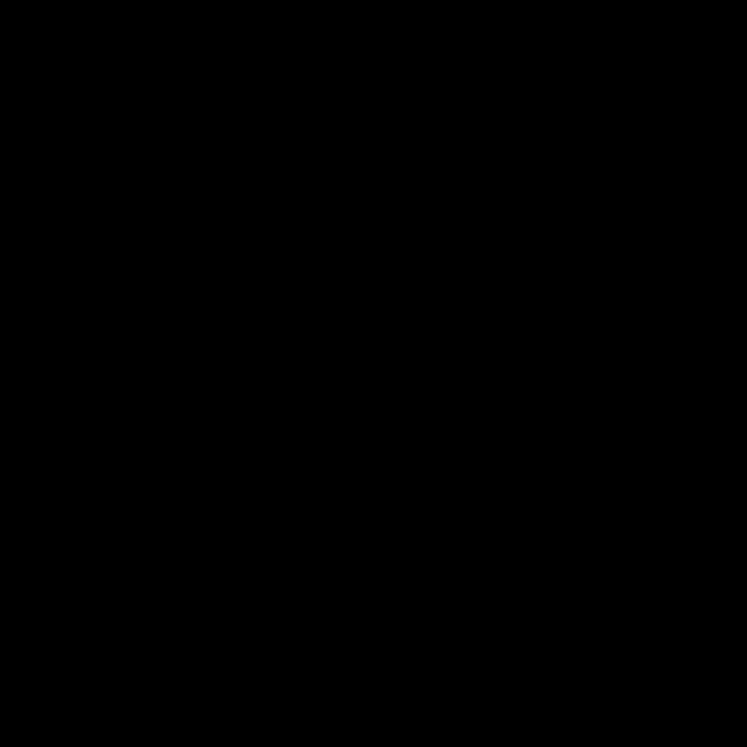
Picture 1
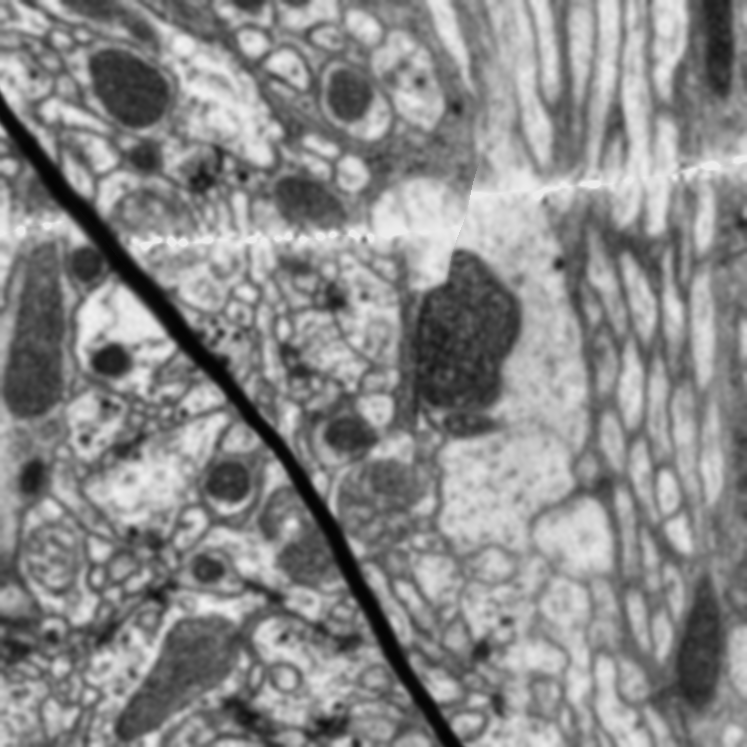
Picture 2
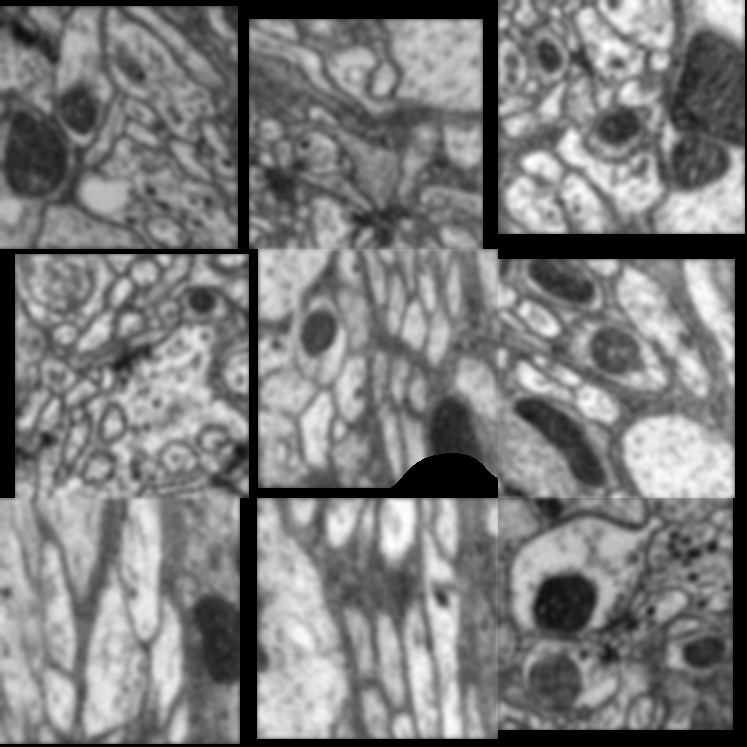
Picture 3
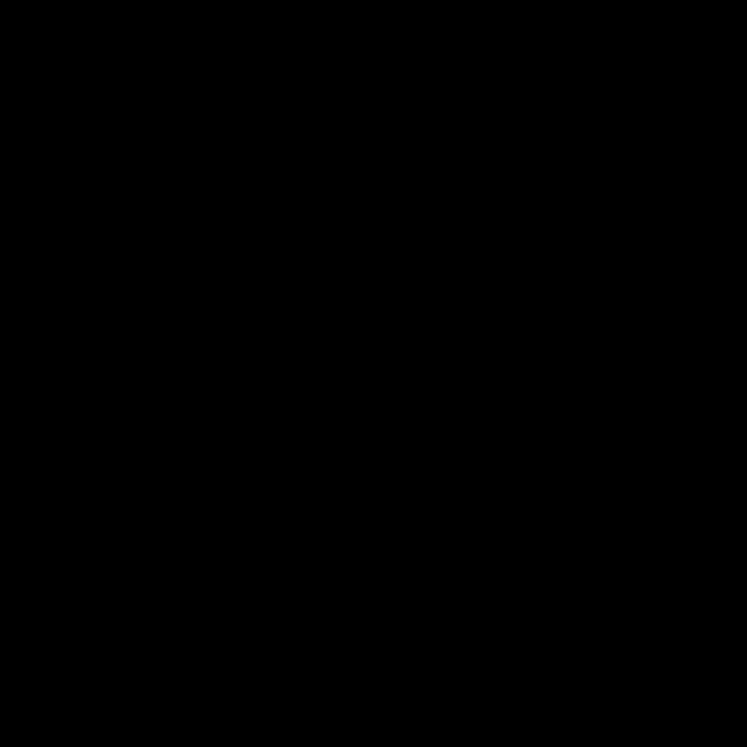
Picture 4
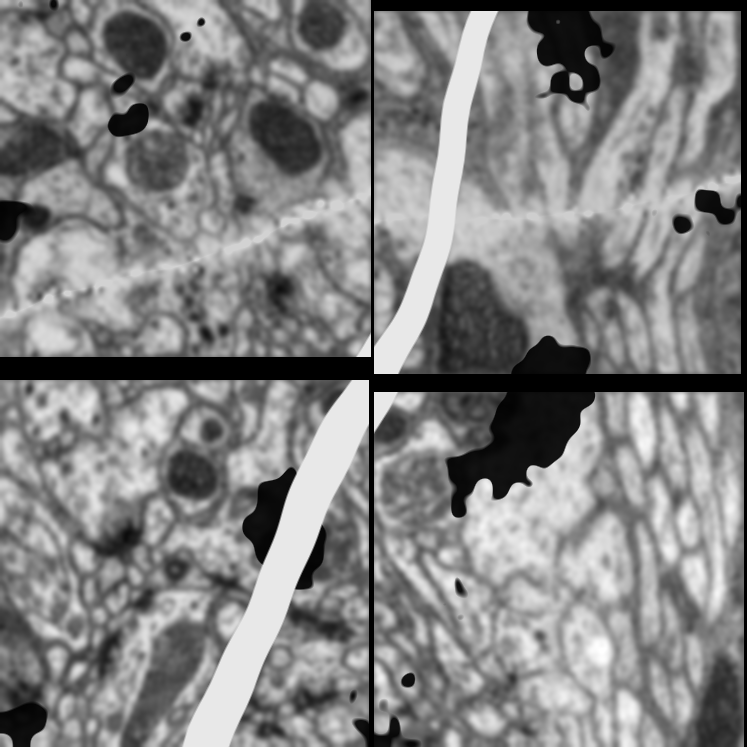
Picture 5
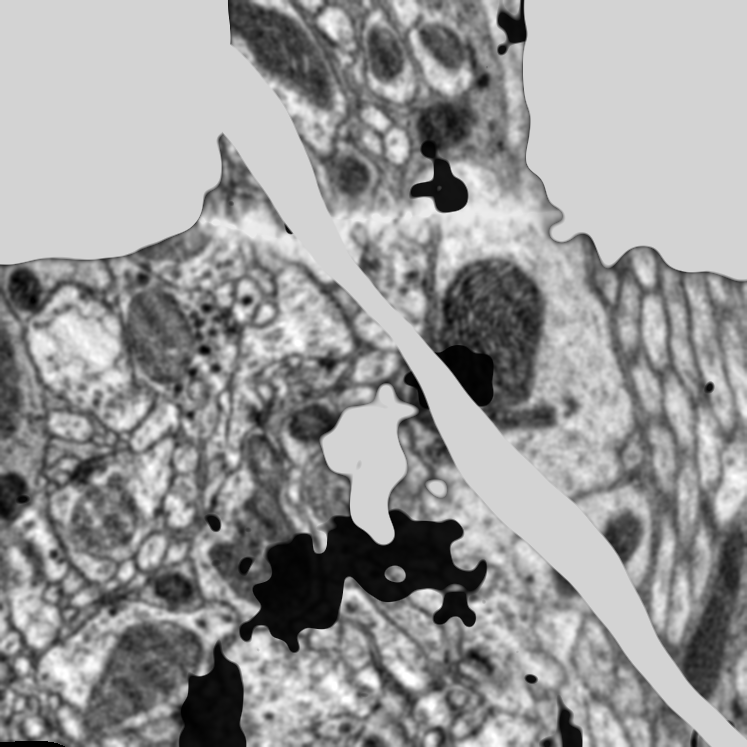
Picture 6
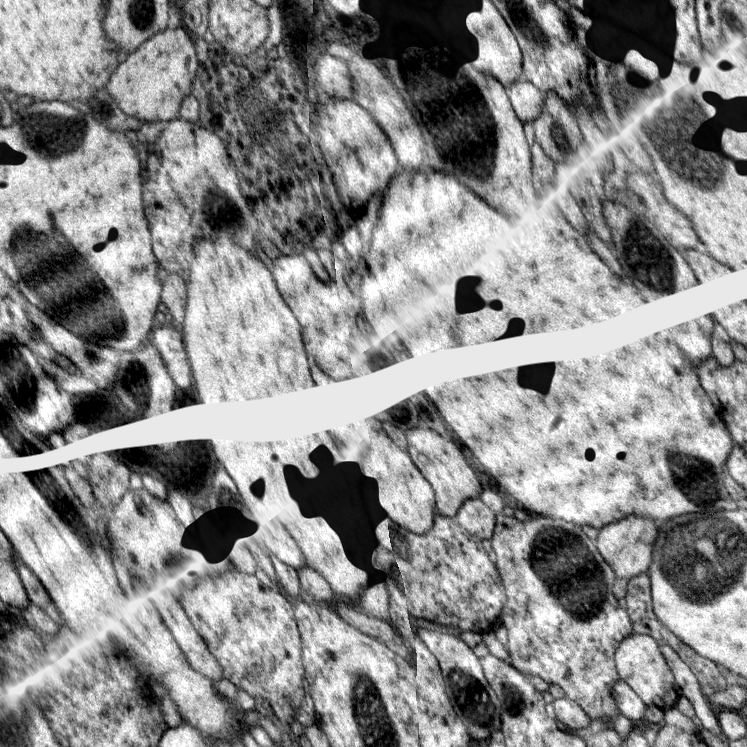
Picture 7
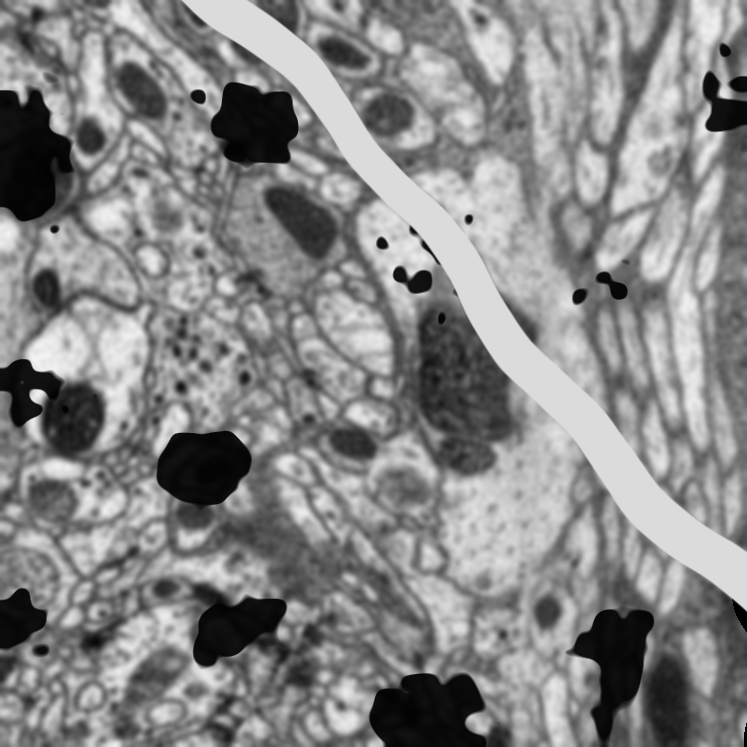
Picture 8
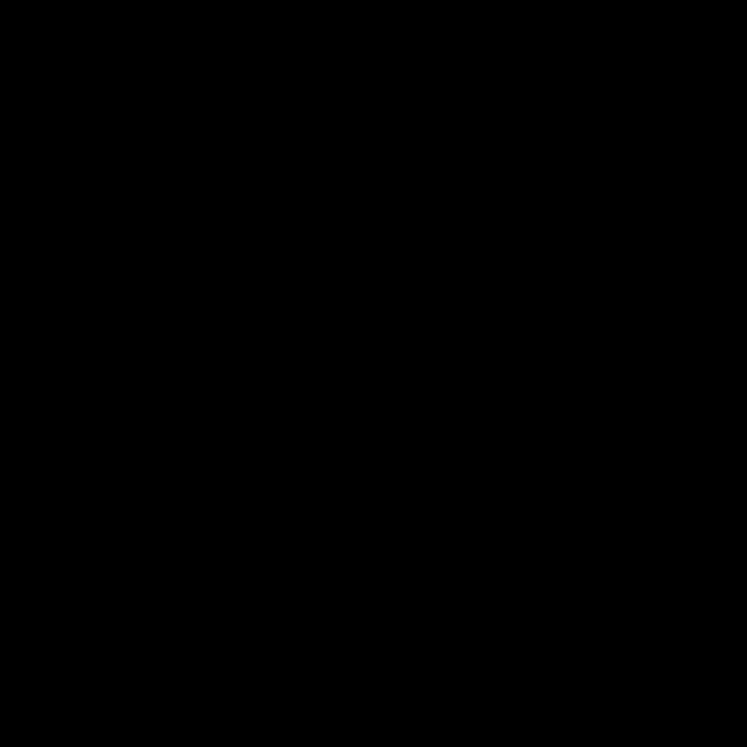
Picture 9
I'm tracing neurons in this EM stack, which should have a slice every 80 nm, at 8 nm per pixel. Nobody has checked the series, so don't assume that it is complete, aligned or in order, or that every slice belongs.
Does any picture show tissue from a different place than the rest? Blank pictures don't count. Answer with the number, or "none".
7

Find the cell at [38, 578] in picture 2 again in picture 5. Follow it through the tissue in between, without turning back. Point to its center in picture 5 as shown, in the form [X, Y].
[31, 552]

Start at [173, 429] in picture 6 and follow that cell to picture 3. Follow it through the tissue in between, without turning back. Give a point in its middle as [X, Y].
[660, 609]

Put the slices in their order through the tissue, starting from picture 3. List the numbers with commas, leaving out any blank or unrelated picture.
3, 8, 5, 2, 6

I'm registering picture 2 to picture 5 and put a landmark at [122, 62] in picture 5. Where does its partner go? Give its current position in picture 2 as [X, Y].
[110, 103]

